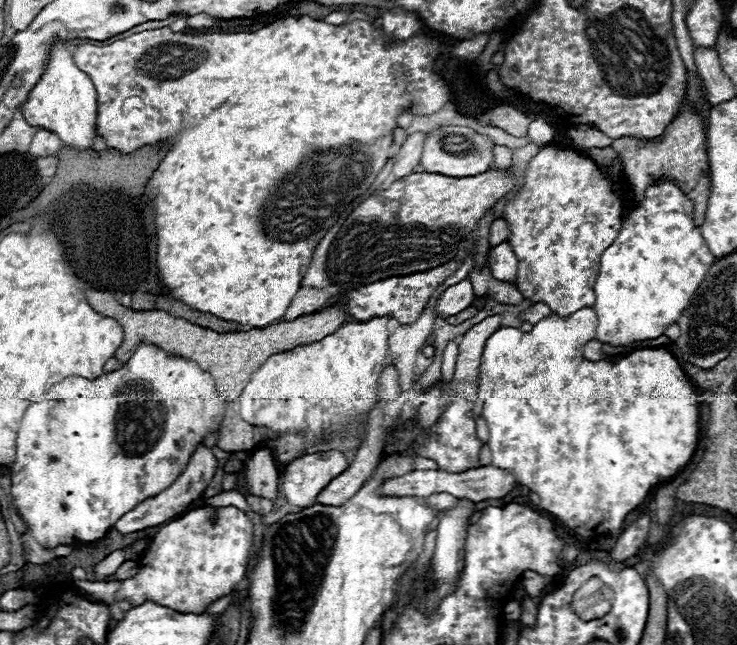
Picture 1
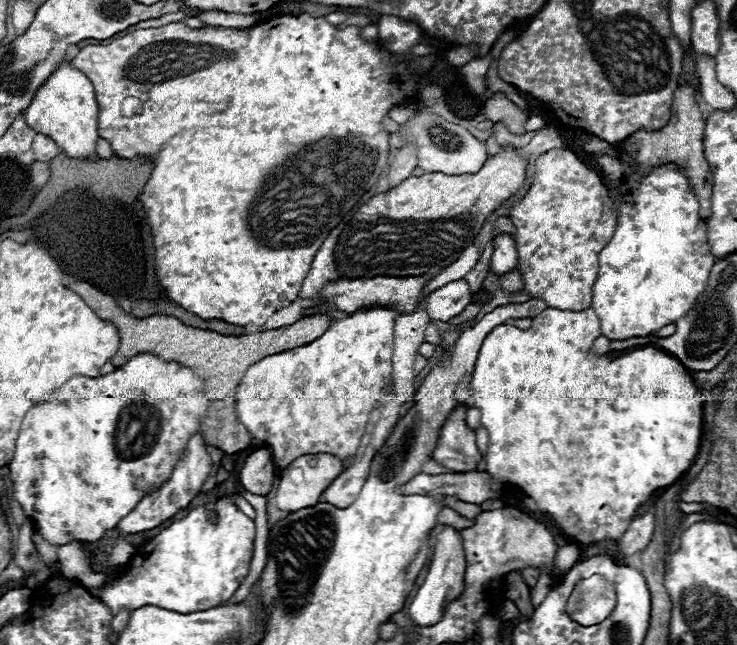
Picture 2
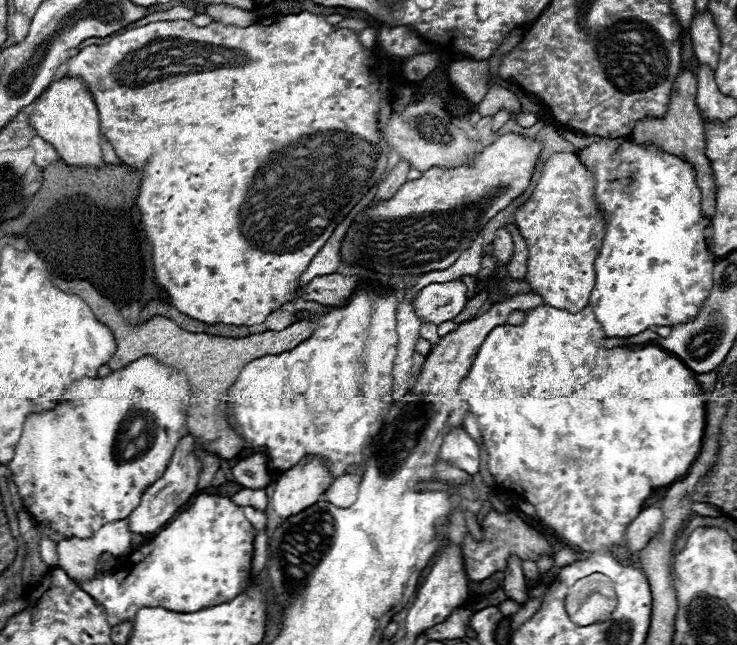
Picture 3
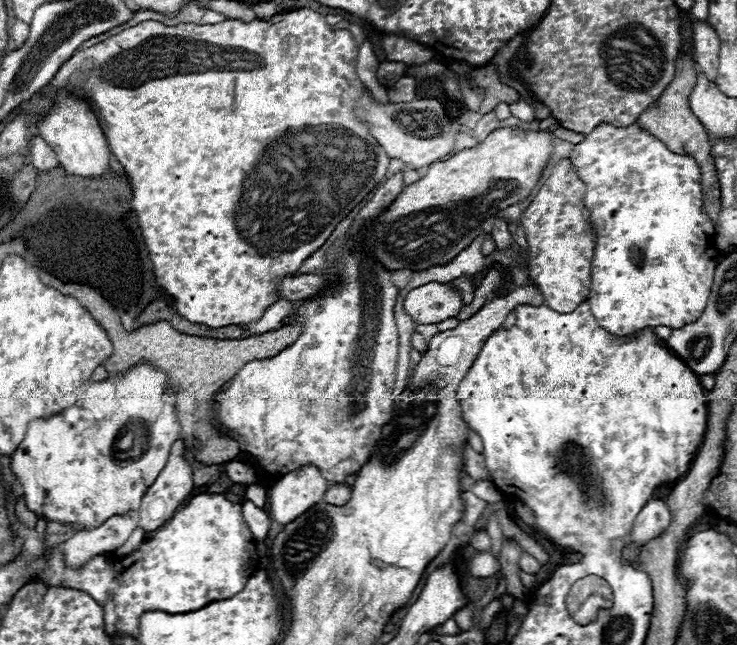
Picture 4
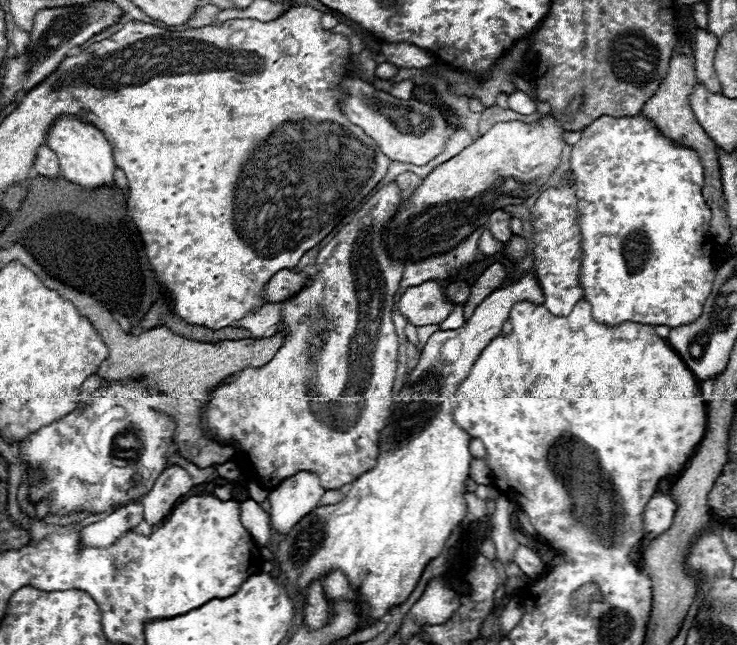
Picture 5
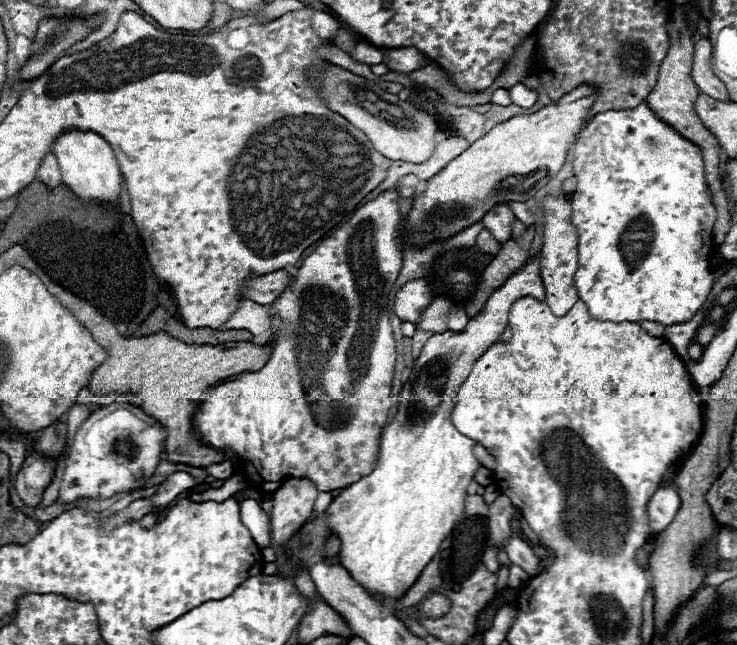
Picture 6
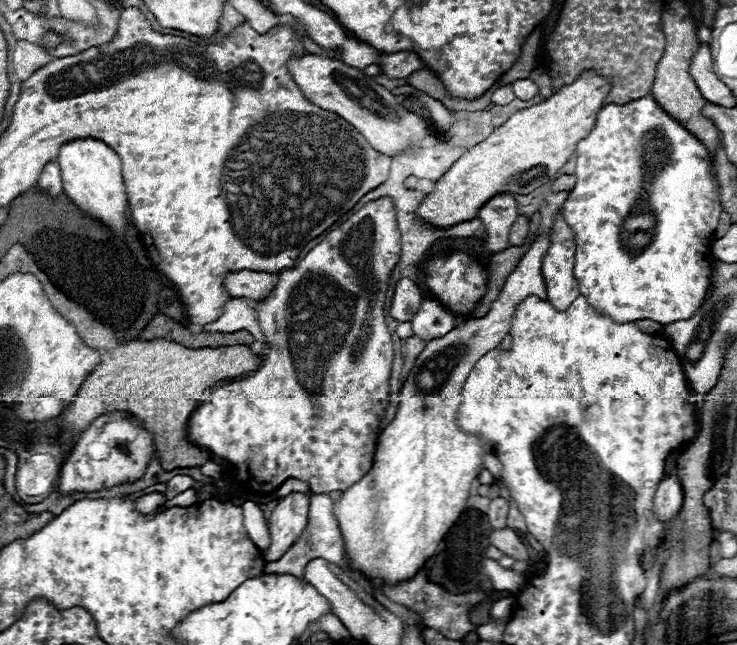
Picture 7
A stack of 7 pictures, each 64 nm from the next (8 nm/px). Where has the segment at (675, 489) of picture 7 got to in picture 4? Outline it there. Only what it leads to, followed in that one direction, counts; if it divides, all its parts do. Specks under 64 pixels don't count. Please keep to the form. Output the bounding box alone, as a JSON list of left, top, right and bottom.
[632,500,672,546]

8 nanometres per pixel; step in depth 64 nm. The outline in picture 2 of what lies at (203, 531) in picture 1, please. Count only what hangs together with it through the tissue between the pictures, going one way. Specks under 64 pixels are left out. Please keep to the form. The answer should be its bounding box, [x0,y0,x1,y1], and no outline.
[92,498,256,616]

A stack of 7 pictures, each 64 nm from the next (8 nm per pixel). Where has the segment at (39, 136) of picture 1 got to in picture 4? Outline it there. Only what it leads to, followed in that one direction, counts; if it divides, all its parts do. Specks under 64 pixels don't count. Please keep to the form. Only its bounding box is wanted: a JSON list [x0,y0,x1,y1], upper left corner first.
[32,92,110,178]

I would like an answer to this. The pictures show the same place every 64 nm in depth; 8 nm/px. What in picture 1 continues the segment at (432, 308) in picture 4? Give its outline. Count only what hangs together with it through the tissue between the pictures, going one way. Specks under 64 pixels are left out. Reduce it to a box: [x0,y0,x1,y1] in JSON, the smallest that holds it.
[436,280,474,318]

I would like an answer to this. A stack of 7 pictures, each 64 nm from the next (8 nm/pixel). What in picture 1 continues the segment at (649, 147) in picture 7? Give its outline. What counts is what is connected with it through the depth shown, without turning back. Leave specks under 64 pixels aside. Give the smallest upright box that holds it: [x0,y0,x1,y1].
[592,178,716,346]

